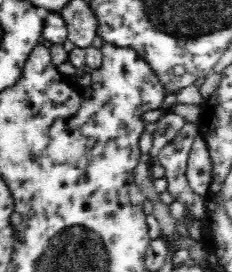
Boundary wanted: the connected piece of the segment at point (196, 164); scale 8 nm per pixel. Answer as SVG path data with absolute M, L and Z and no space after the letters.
M197 136L192 143L187 168L187 177L194 193L206 196L211 184L212 161L206 142Z

